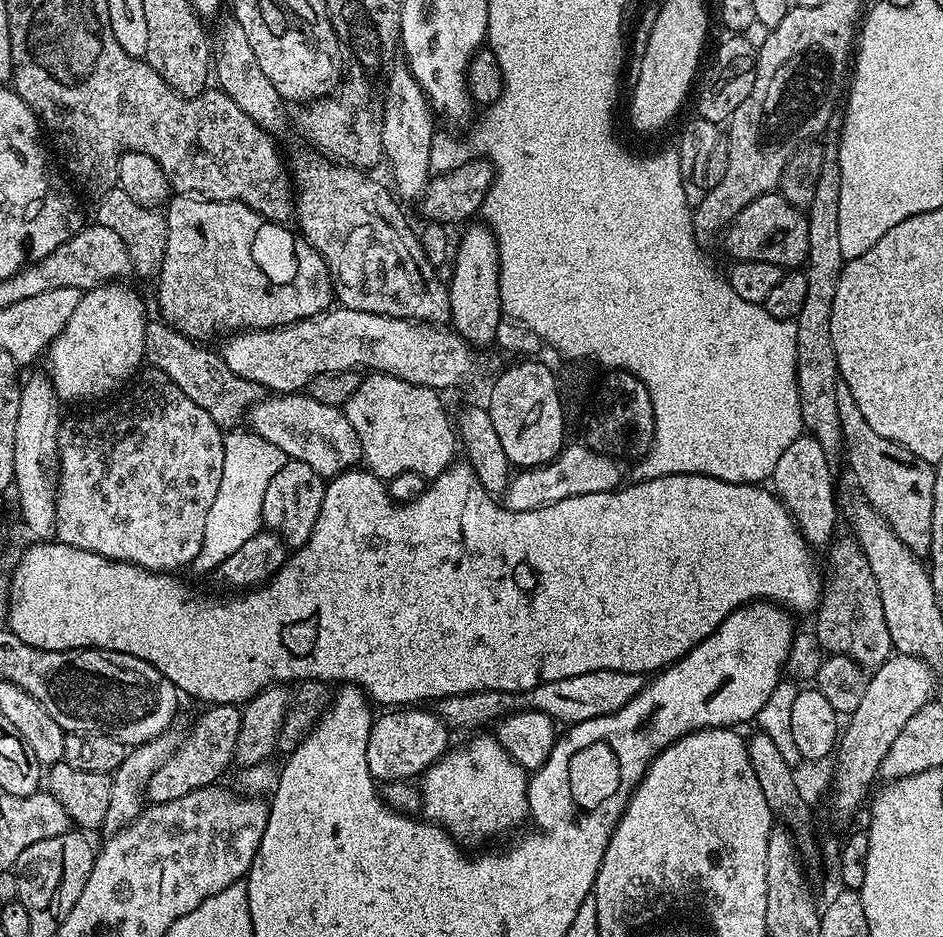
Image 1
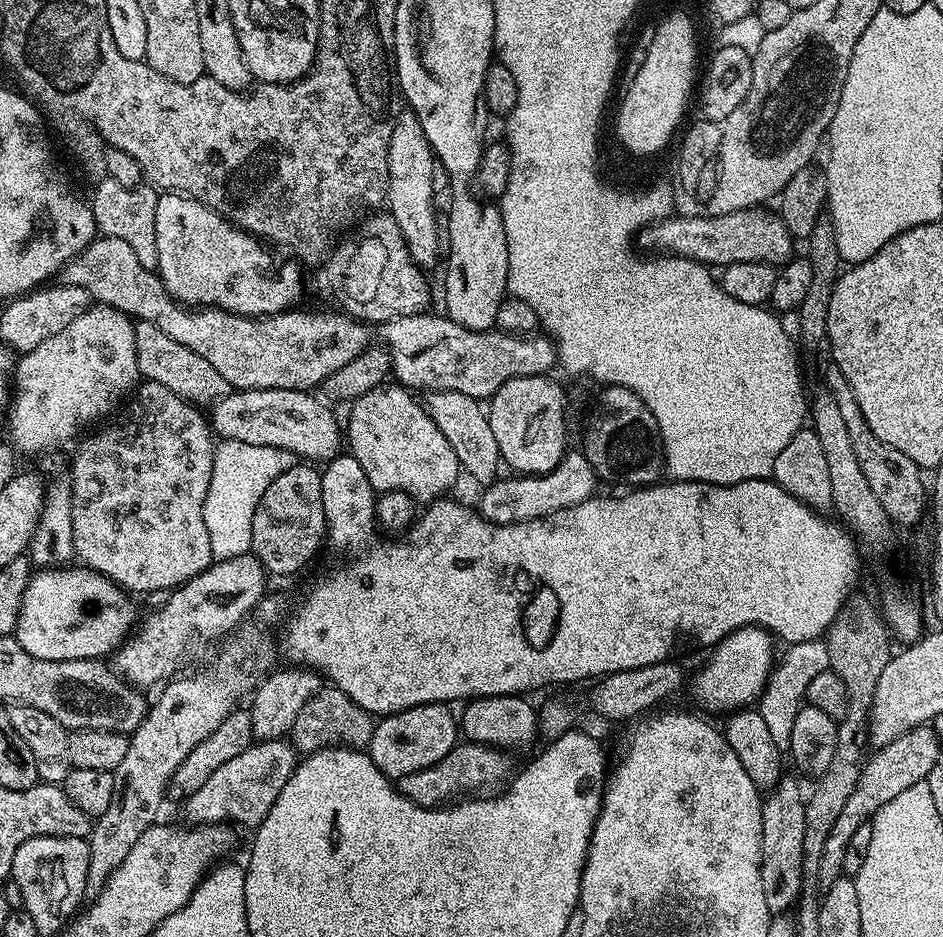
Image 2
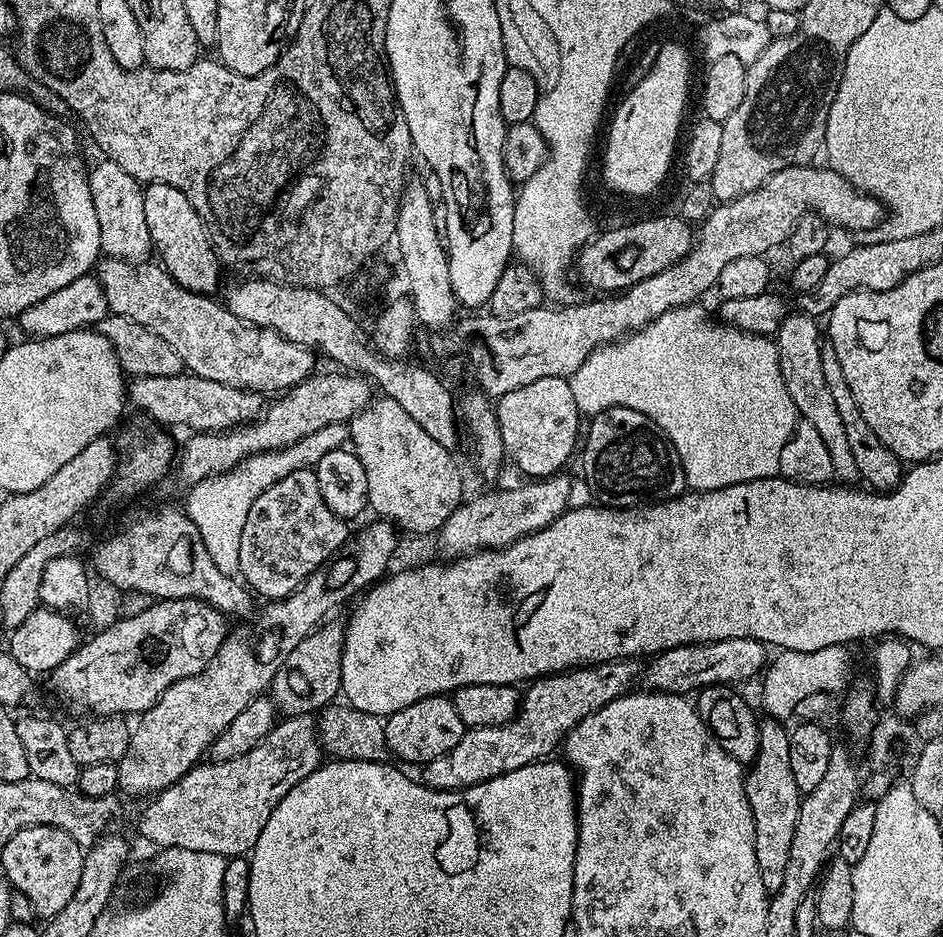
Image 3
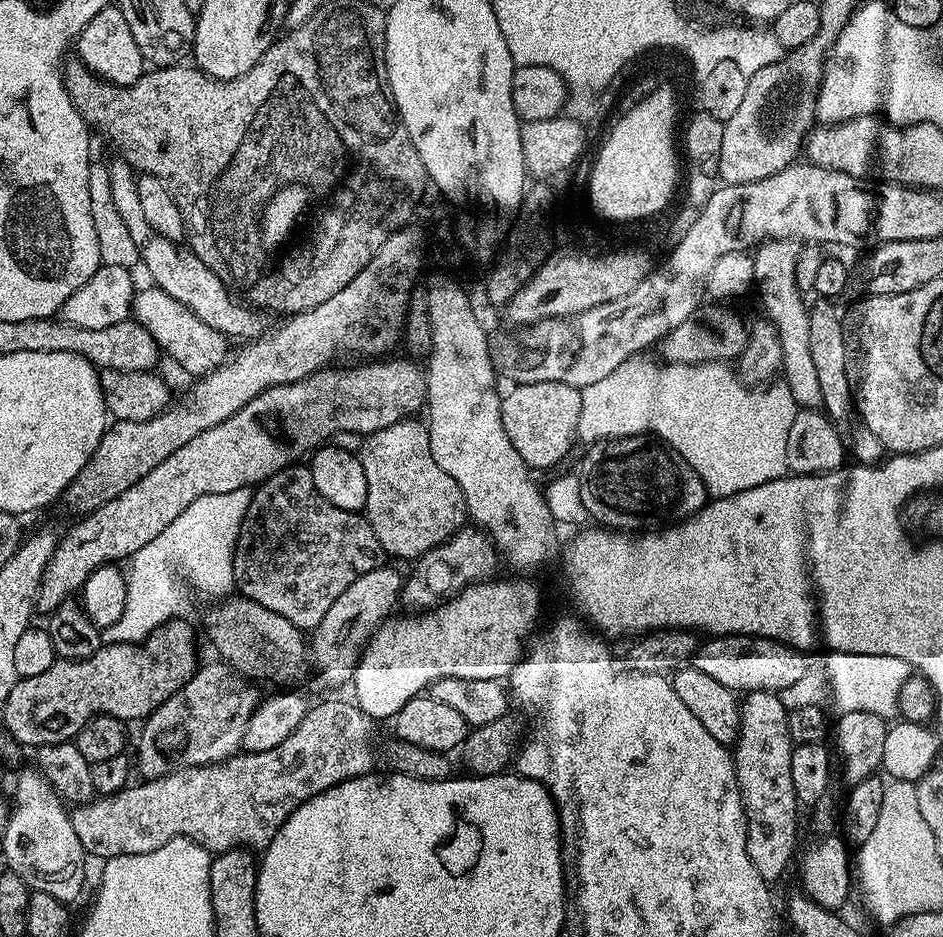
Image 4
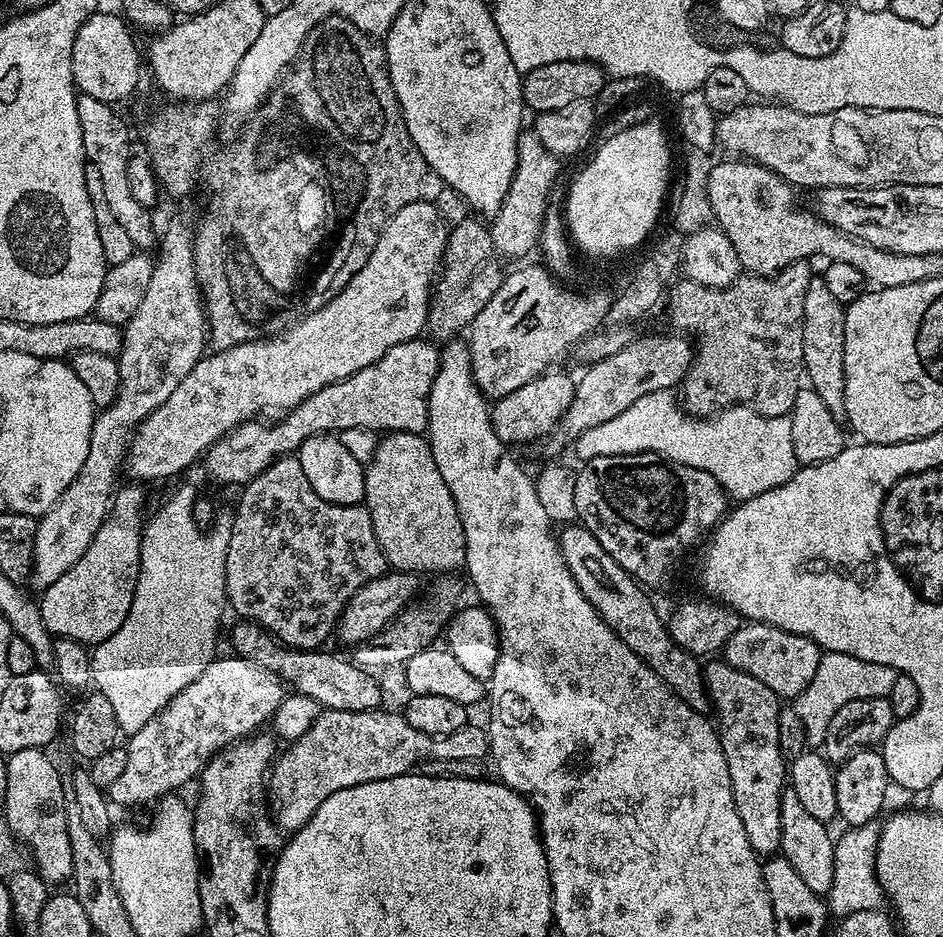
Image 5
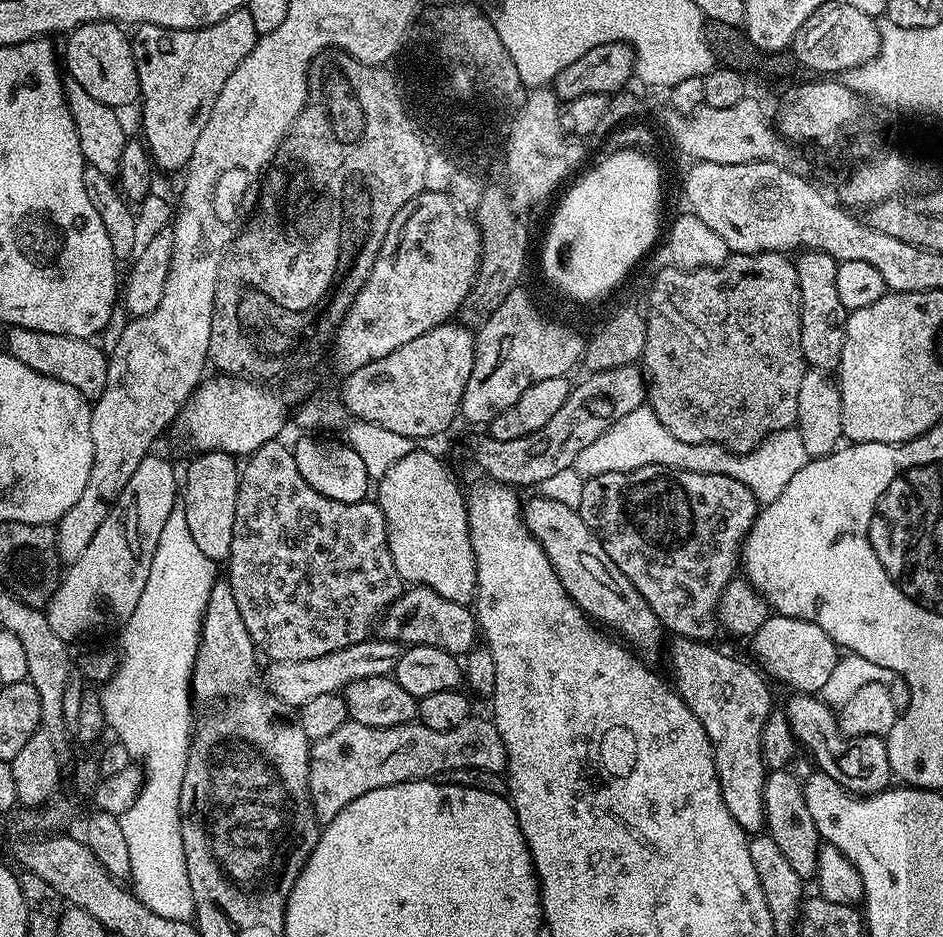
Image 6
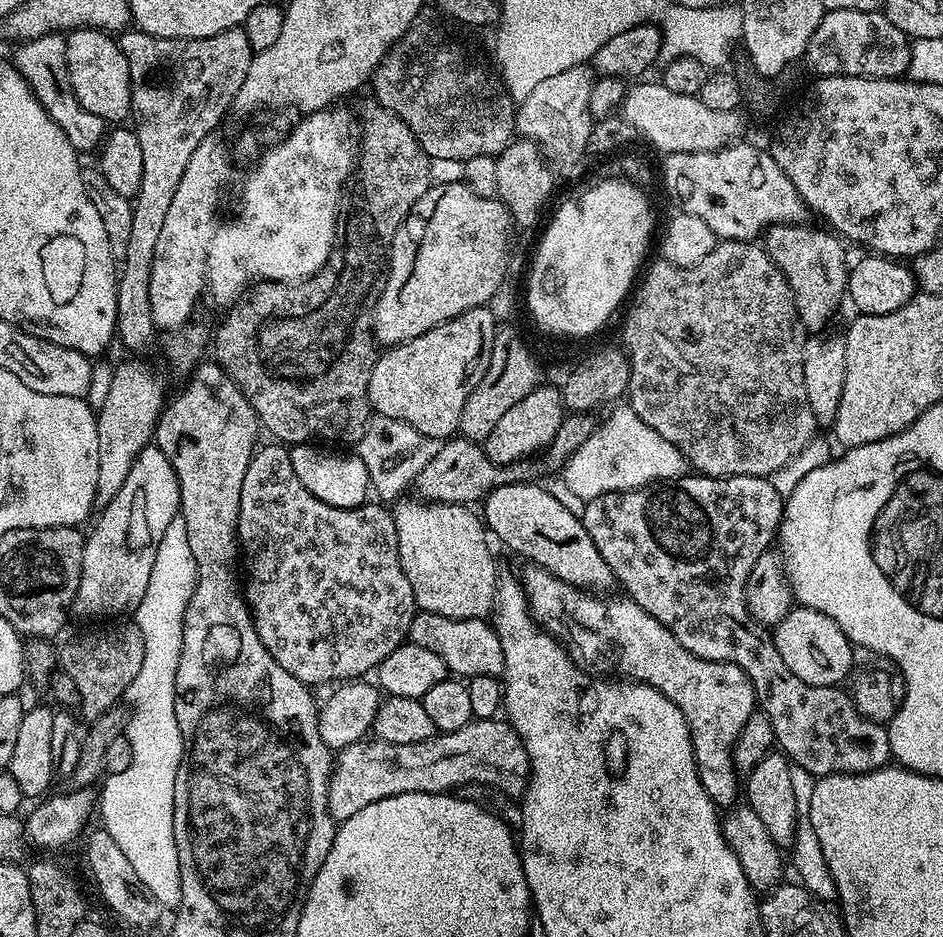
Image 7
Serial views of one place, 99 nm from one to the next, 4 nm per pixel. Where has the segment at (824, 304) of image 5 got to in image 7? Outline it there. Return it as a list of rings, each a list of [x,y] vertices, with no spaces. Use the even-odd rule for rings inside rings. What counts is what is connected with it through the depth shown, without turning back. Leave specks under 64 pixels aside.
[[[808,222],[776,224],[773,228],[769,228],[762,237],[764,251],[768,253],[768,257],[776,263],[778,270],[782,270],[782,274],[788,279],[788,285],[794,294],[794,306],[798,310],[798,318],[804,324],[805,329],[812,334],[823,333],[827,329],[824,327],[831,322],[832,315],[839,310],[840,303],[845,303],[850,267],[850,259],[848,260],[847,254],[844,253],[845,241],[827,227],[819,227],[811,228]]]

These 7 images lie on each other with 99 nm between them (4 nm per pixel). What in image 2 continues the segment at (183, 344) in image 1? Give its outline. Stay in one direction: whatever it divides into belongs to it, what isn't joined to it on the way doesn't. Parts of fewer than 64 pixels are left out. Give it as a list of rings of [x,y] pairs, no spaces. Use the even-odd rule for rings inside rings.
[[[145,320],[139,321],[135,325],[136,333],[134,334],[134,346],[136,347],[136,361],[140,376],[144,380],[153,380],[162,382],[166,390],[174,390],[182,399],[187,400],[193,406],[211,406],[220,400],[223,396],[228,395],[230,385],[202,354],[194,354],[190,346],[182,346],[182,342],[174,342],[170,334],[162,334],[158,326],[154,326]]]

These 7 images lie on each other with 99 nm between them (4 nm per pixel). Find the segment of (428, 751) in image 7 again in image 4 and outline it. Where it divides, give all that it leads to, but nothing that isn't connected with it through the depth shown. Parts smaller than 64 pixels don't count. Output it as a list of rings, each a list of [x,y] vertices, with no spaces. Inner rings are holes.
[[[351,699],[348,700],[324,700],[321,704],[313,703],[309,707],[306,718],[302,718],[302,722],[298,725],[298,730],[294,730],[294,734],[290,734],[290,738],[286,738],[286,742],[274,746],[274,750],[244,752],[243,754],[232,756],[220,764],[204,764],[200,768],[180,766],[175,769],[177,772],[172,770],[165,775],[145,779],[143,782],[140,782],[144,784],[138,785],[137,788],[129,786],[123,788],[120,792],[115,792],[112,796],[100,796],[99,798],[92,799],[89,804],[75,805],[71,809],[70,815],[72,817],[72,825],[74,826],[74,834],[78,834],[78,842],[82,842],[85,853],[89,857],[100,856],[99,859],[101,861],[106,861],[122,854],[150,854],[150,850],[158,850],[158,846],[166,846],[166,842],[170,842],[179,836],[186,836],[189,840],[198,842],[207,852],[213,854],[228,852],[231,848],[246,848],[249,850],[263,850],[267,848],[268,843],[274,838],[274,834],[278,834],[278,830],[286,822],[286,818],[290,818],[290,814],[294,814],[294,810],[298,806],[302,806],[310,798],[322,794],[327,788],[332,788],[336,784],[352,780],[356,776],[369,775],[375,769],[372,767],[376,764],[377,721],[370,719],[360,709],[359,704],[353,702]]]

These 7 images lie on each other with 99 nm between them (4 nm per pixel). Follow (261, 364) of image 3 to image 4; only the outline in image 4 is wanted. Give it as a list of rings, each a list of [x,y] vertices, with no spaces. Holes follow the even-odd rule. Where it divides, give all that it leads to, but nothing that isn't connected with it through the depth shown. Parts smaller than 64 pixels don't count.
[[[155,286],[141,287],[132,298],[132,316],[154,338],[165,357],[176,360],[180,368],[185,368],[192,378],[205,376],[210,370],[223,364],[230,355],[229,337],[223,336],[198,318],[182,302],[178,302]]]

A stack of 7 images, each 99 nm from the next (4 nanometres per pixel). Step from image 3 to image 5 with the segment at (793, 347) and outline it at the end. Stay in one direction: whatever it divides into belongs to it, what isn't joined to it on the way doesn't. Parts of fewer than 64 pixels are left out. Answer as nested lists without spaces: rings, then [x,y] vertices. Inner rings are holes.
[[[713,163],[708,180],[708,198],[715,223],[720,231],[726,234],[726,238],[734,242],[734,250],[738,250],[740,267],[745,273],[756,278],[771,278],[799,260],[808,260],[813,258],[812,256],[828,258],[835,253],[832,252],[836,248],[835,240],[841,239],[841,232],[817,216],[815,211],[808,209],[807,212],[806,209],[799,208],[796,205],[797,193],[793,185],[783,180],[777,172],[763,168],[760,164],[736,163],[740,164]]]

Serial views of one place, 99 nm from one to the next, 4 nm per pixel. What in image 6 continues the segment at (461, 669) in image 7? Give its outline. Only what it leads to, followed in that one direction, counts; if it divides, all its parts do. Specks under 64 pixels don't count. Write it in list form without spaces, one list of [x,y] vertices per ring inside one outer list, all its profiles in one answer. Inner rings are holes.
[[[409,587],[401,591],[392,607],[378,621],[378,636],[382,640],[394,640],[404,646],[425,644],[438,650],[446,650],[457,658],[472,651],[478,644],[478,625],[475,611],[468,604],[459,604],[442,598],[429,588]]]

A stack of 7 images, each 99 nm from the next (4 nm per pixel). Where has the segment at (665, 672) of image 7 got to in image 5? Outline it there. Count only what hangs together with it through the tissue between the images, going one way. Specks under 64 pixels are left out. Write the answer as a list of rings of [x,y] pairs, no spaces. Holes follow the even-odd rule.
[[[712,658],[703,665],[704,684],[711,700],[711,711],[716,711],[714,723],[720,733],[722,754],[726,754],[726,767],[730,770],[730,786],[734,794],[734,806],[738,810],[738,818],[742,818],[742,827],[746,830],[746,838],[750,838],[750,846],[756,855],[767,858],[780,852],[782,842],[782,794],[786,790],[786,761],[778,746],[778,718],[782,707],[781,697],[766,686],[766,682],[758,682],[758,678],[750,678],[750,674],[742,674],[742,670],[734,670],[722,658]]]

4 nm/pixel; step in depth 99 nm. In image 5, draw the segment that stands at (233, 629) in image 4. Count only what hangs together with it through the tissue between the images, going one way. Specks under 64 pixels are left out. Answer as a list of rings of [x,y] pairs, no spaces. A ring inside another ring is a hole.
[[[240,622],[232,632],[232,644],[235,655],[252,660],[263,668],[275,672],[295,691],[306,694],[319,702],[321,709],[350,710],[351,712],[375,712],[381,707],[380,699],[384,692],[367,668],[360,668],[351,659],[331,656],[325,650],[305,650],[290,648],[283,642],[277,642],[265,629],[251,622]]]

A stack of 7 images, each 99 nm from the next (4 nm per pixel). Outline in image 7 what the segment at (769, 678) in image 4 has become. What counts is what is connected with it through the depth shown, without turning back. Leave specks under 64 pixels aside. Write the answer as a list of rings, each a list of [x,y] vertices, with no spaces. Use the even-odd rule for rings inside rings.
[[[794,606],[782,622],[774,625],[772,637],[778,646],[778,654],[782,654],[782,662],[786,662],[786,670],[790,670],[790,674],[798,674],[798,678],[810,686],[840,686],[848,675],[853,675],[854,645],[834,618],[826,618],[826,614],[818,610]]]

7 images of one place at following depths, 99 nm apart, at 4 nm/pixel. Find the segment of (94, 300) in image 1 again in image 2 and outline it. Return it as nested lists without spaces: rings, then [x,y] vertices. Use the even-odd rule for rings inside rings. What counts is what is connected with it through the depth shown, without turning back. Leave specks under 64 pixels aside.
[[[97,303],[95,306],[89,306],[85,312],[78,314],[78,318],[74,318],[74,322],[70,322],[70,326],[58,330],[58,334],[53,334],[51,338],[46,338],[46,342],[38,342],[38,346],[34,346],[34,350],[23,353],[15,361],[14,364],[14,395],[10,400],[10,411],[8,414],[7,427],[12,428],[10,439],[17,453],[36,452],[43,453],[45,450],[52,450],[55,444],[64,444],[79,428],[84,428],[87,424],[92,424],[95,420],[103,421],[108,411],[127,394],[128,391],[135,389],[138,384],[140,371],[138,370],[138,362],[136,361],[136,347],[134,346],[134,334],[136,333],[133,321],[125,312],[120,312],[117,308],[112,308],[108,304]]]

